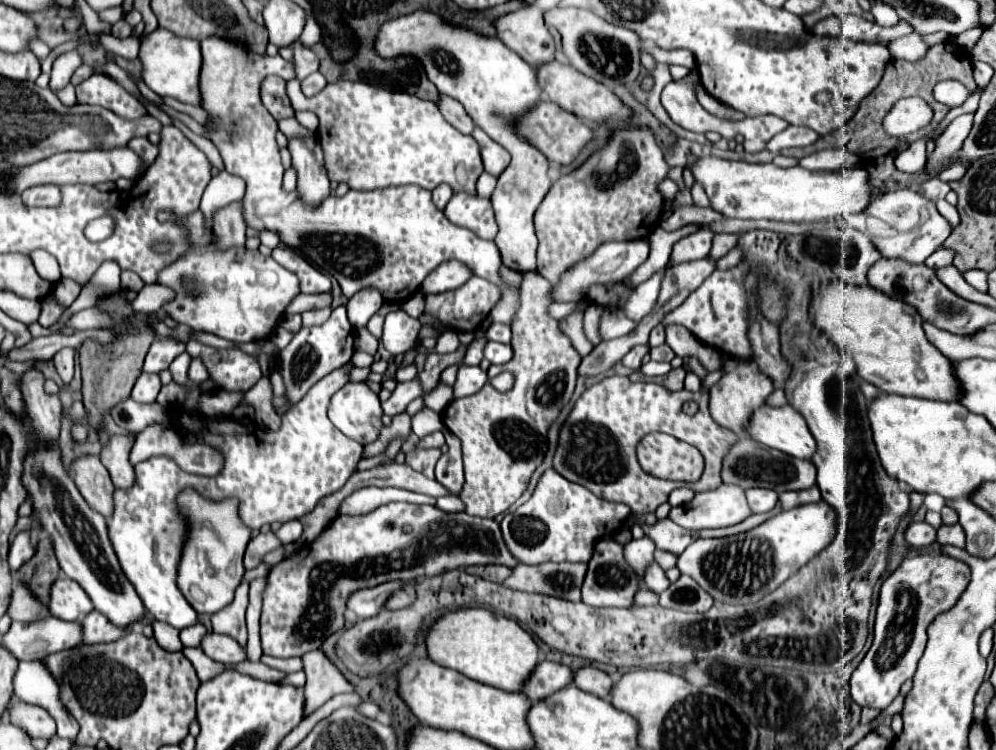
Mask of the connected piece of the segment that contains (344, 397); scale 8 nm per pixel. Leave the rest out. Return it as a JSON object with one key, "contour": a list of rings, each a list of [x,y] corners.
{"contour":[[[347,383],[329,403],[329,419],[333,425],[361,445],[369,445],[379,437],[383,409],[375,391],[365,383]]]}

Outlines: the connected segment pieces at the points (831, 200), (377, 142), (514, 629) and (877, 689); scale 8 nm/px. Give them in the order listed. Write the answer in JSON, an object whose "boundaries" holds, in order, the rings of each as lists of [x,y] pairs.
{"boundaries":[[[[713,155],[699,157],[691,167],[697,183],[703,185],[711,207],[733,219],[773,219],[773,221],[815,221],[847,217],[863,211],[873,199],[863,167],[843,171],[807,171],[803,167],[777,167],[773,163],[729,161]]],[[[293,79],[287,83],[287,95],[291,99],[293,109],[307,109],[317,113],[319,117],[317,139],[323,149],[329,181],[347,183],[349,189],[355,189],[355,191],[379,189],[389,185],[407,185],[407,183],[433,191],[437,185],[447,183],[453,189],[453,193],[477,195],[475,183],[483,173],[479,145],[471,135],[463,135],[451,123],[447,123],[433,101],[423,101],[407,93],[387,91],[383,87],[375,87],[361,81],[329,83],[317,95],[305,97],[301,93],[299,83]]],[[[481,607],[447,611],[431,625],[425,645],[427,655],[437,665],[455,669],[465,677],[489,683],[503,691],[521,691],[523,681],[539,663],[539,647],[527,631],[523,631],[513,619]]],[[[927,553],[907,557],[881,585],[875,619],[875,639],[851,679],[851,697],[861,707],[885,709],[899,695],[901,685],[913,677],[927,643],[927,627],[935,615],[949,611],[965,591],[971,571],[959,559]]]]}

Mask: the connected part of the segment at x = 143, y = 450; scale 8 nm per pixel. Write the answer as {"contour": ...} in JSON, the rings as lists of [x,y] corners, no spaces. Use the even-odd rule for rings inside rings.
{"contour":[[[149,425],[145,431],[141,431],[137,435],[137,441],[133,445],[133,451],[131,451],[131,463],[137,465],[149,457],[155,457],[155,455],[163,455],[163,457],[169,457],[173,459],[183,471],[187,473],[195,473],[195,475],[207,475],[207,477],[213,477],[213,475],[219,475],[219,471],[223,469],[223,455],[219,449],[207,445],[207,443],[185,443],[178,431],[173,425]]]}

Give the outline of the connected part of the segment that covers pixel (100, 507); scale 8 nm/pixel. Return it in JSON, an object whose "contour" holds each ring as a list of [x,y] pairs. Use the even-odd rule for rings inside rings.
{"contour":[[[95,455],[77,457],[71,463],[69,471],[71,471],[73,481],[75,481],[77,489],[81,491],[83,499],[89,503],[89,507],[95,509],[97,513],[101,513],[105,519],[109,519],[111,511],[113,511],[111,495],[113,495],[115,487],[111,483],[111,477],[107,475],[107,469],[99,461],[99,457],[95,457]]]}

